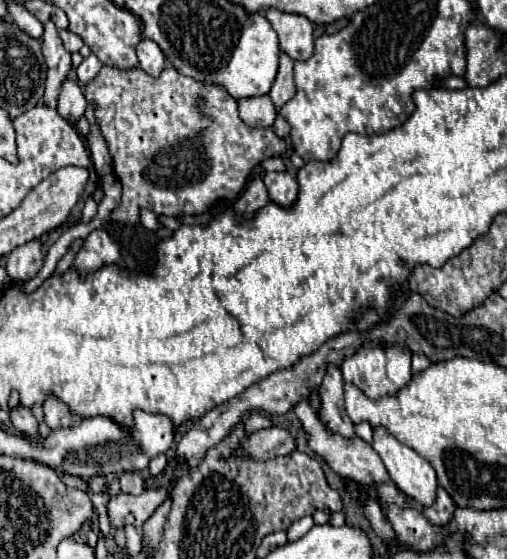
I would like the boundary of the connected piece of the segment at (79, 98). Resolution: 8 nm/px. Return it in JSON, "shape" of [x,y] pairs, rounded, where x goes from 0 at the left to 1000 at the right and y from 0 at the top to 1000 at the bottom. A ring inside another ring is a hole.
{"shape":[[[128,143],[120,161],[116,161],[116,175],[112,175],[112,200],[136,215],[140,222],[148,222],[164,200],[172,193],[172,179],[168,168],[160,161],[160,154],[148,143]]]}

